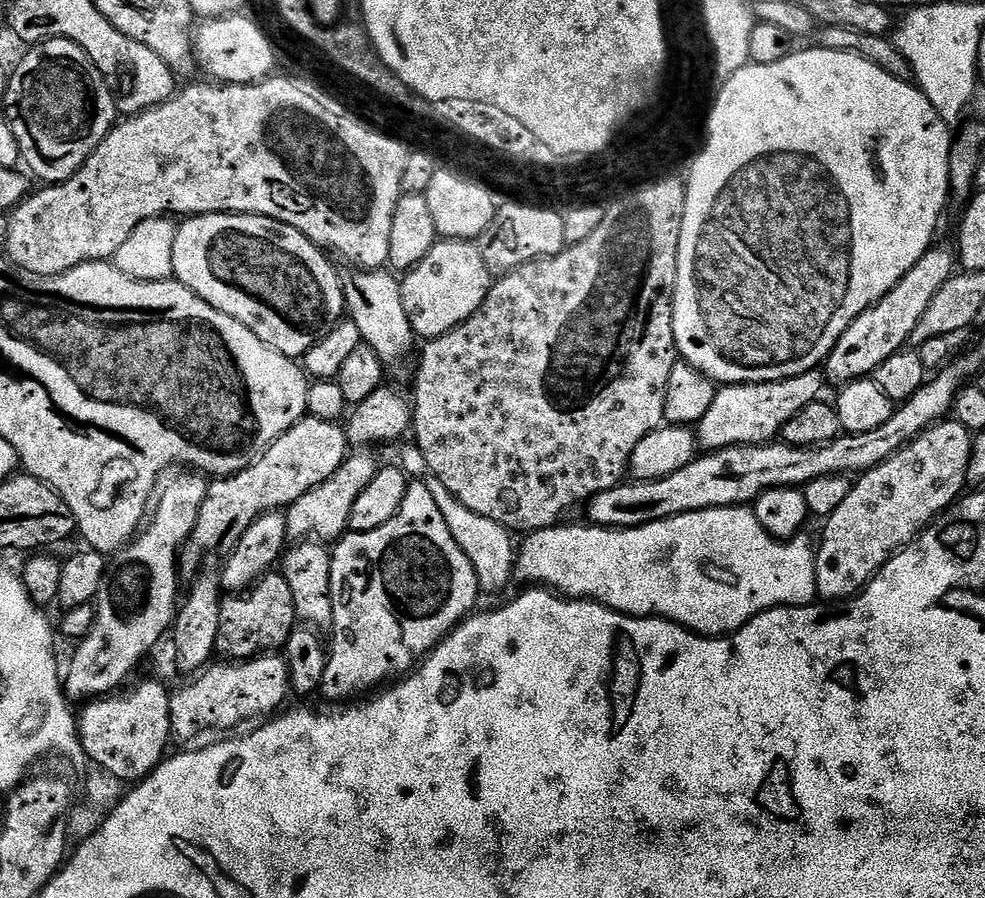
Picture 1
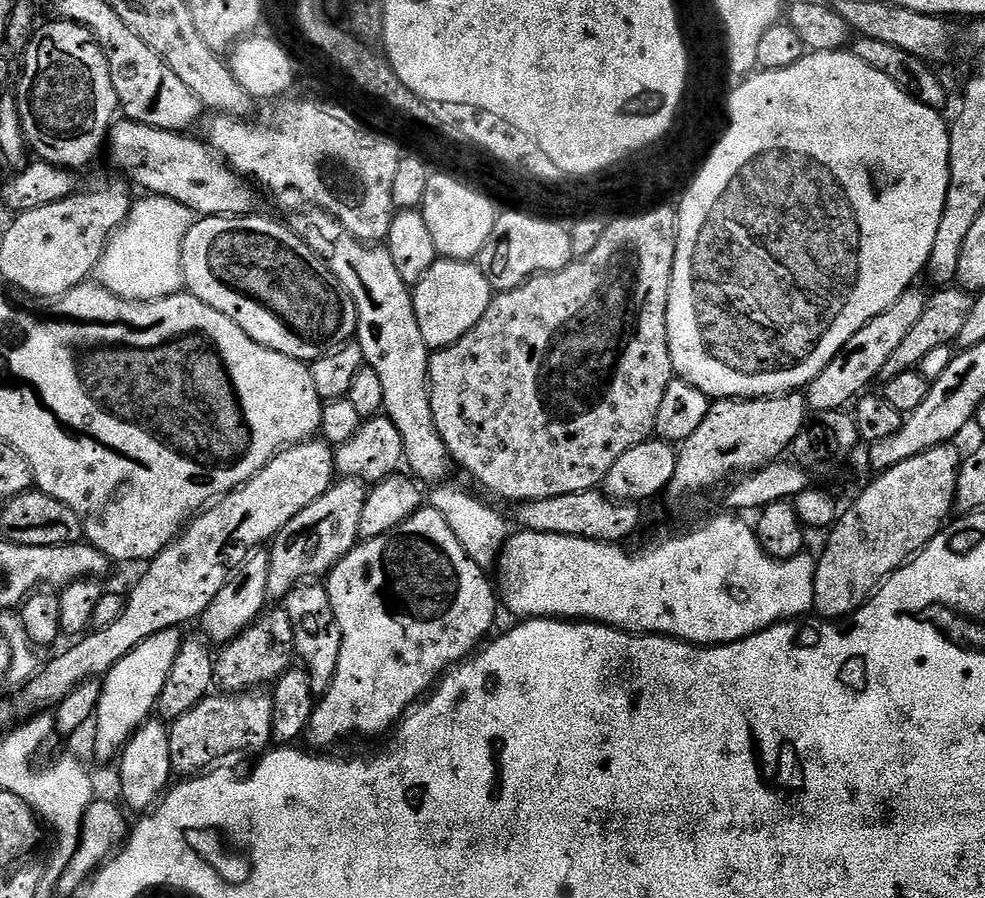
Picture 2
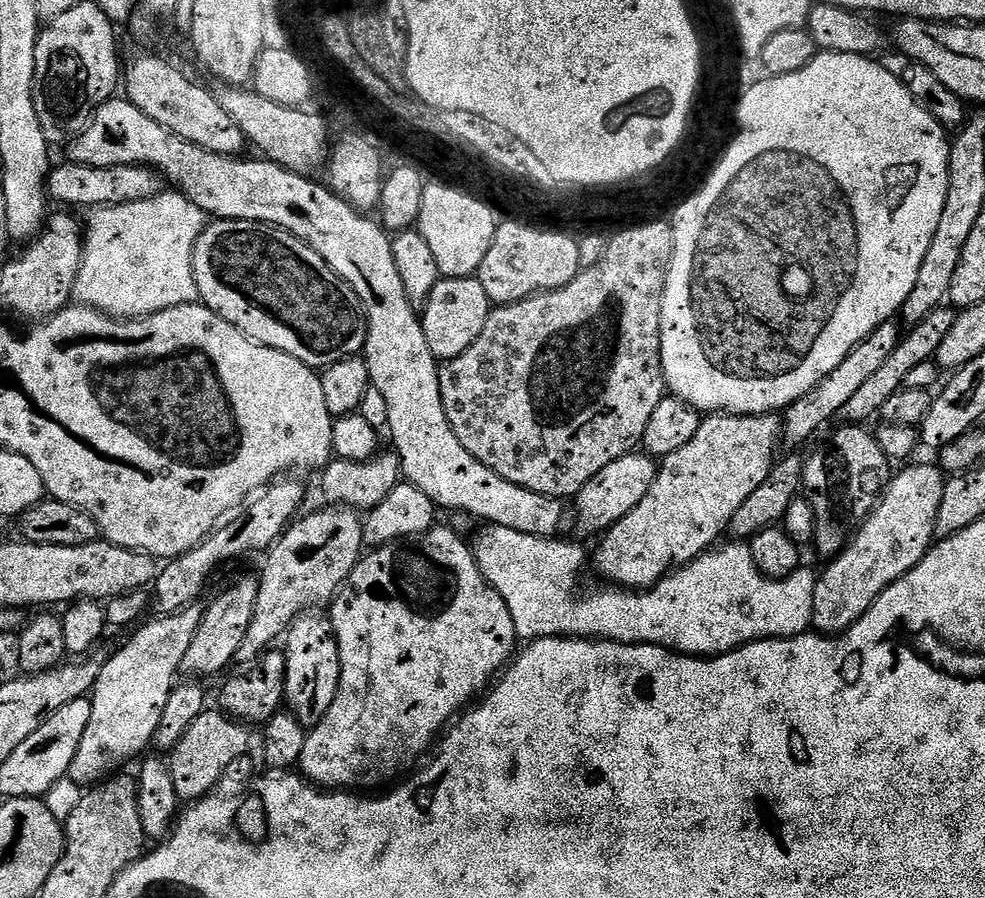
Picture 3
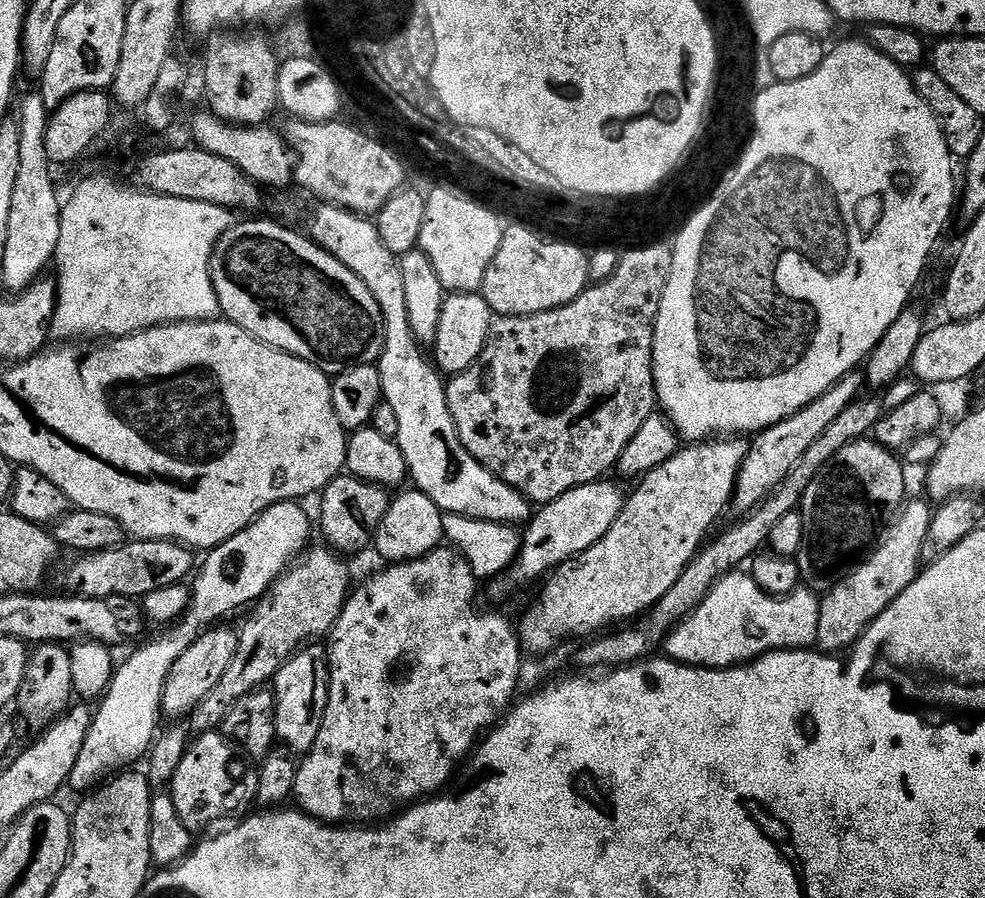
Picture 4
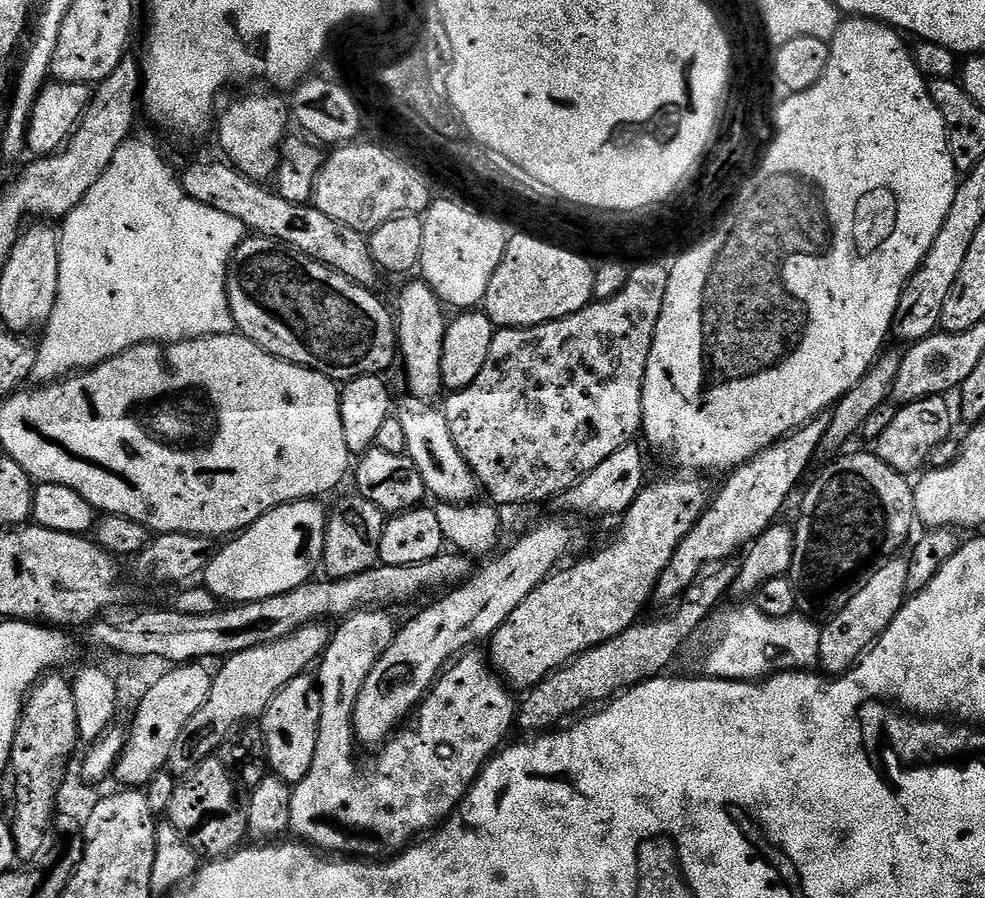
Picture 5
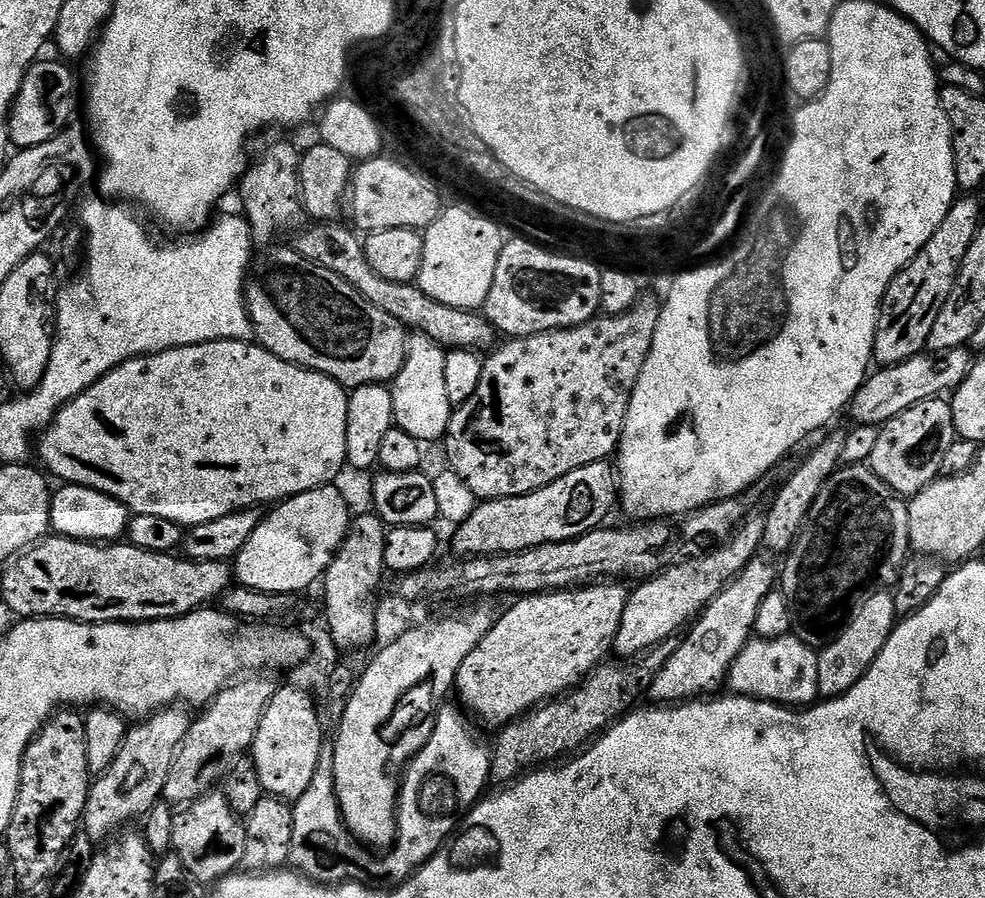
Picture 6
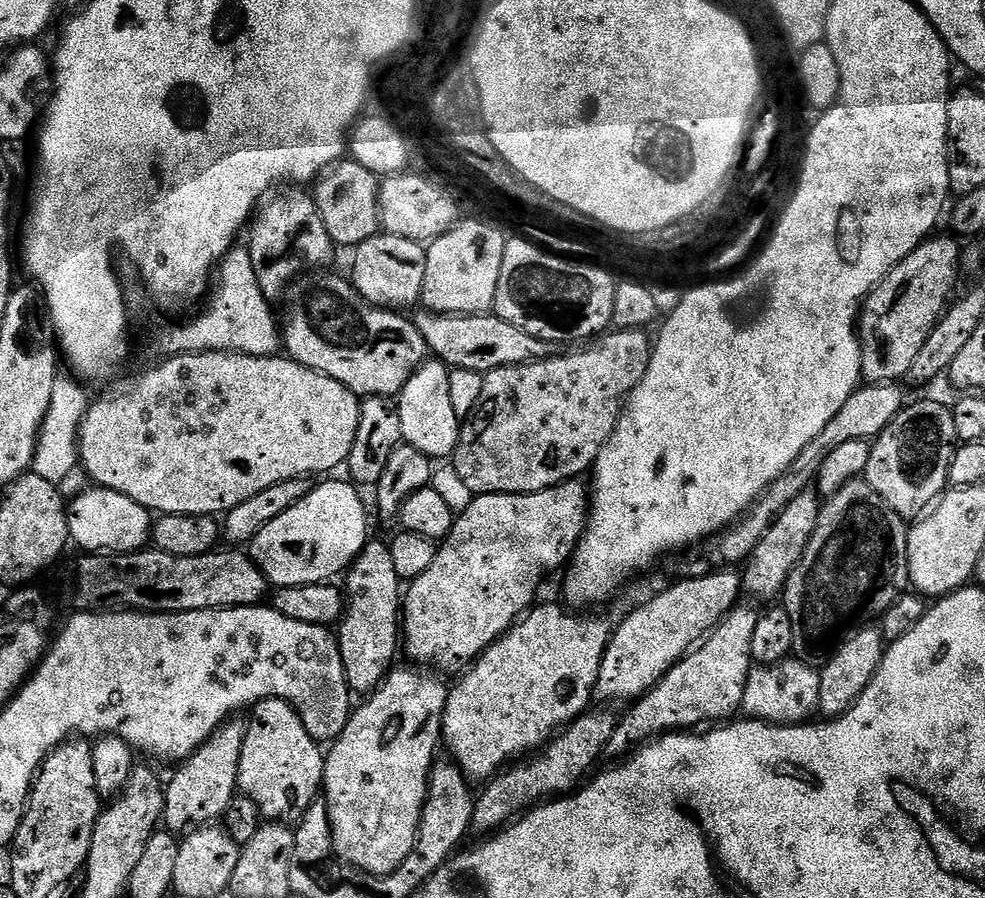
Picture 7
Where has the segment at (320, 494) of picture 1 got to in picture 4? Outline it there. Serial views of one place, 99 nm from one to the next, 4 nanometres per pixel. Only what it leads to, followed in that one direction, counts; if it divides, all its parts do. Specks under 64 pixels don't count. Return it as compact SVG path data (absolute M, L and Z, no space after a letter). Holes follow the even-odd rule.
M327 546L309 547L256 601L251 609L252 617L245 622L244 629L239 629L234 662L230 662L218 686L214 686L214 690L198 702L191 714L190 728L193 733L219 729L226 714L230 714L230 706L234 706L238 698L275 681L280 667L305 642L315 641L312 640L315 636L327 637L331 633L340 611L344 609L344 601L350 595L348 568L339 559L343 560Z

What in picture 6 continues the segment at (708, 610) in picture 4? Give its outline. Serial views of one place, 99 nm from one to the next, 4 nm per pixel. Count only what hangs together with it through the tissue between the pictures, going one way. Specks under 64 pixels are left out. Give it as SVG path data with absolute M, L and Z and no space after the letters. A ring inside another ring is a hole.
M795 634L773 640L753 638L738 654L726 681L729 693L749 696L755 700L768 700L772 704L783 704L797 710L817 703L820 696L818 686L818 652L806 646Z

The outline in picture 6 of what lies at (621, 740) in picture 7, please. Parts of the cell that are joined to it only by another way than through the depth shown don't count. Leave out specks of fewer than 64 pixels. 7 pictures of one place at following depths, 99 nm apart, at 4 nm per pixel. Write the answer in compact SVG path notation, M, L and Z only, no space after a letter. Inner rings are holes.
M757 554L725 586L722 594L718 594L714 602L704 607L703 614L687 629L686 635L677 643L674 654L666 658L666 666L658 670L654 682L647 690L647 695L653 696L657 705L672 706L677 702L708 698L725 687L738 654L742 654L749 640L753 639L758 605L762 598L766 598L766 594L775 592L778 588L778 564L767 558L772 559Z

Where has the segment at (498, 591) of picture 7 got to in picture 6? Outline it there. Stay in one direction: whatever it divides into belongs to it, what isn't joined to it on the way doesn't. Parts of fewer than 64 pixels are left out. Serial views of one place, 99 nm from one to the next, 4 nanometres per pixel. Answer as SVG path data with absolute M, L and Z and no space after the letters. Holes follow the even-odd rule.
M608 460L570 470L545 488L536 488L525 496L477 503L470 518L455 525L452 548L457 557L499 556L506 552L521 552L534 546L566 542L587 532L593 532L618 504L618 472Z

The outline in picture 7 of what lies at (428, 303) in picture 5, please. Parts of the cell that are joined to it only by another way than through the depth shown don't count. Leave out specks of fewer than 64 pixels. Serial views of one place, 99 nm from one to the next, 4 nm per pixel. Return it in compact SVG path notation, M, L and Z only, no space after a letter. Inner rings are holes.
M438 359L425 360L398 397L403 443L409 444L414 450L422 450L422 454L426 454L434 462L447 461L456 451L460 437L462 418L454 414L450 399L449 371L448 365Z

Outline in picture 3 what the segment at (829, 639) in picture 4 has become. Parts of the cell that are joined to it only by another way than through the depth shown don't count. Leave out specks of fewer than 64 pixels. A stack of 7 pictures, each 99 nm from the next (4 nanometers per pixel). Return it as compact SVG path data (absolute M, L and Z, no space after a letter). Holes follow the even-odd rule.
M935 463L907 466L893 475L880 503L856 529L848 544L816 577L812 628L821 636L850 630L880 595L898 578L910 574L936 540L938 505L942 502L945 473Z

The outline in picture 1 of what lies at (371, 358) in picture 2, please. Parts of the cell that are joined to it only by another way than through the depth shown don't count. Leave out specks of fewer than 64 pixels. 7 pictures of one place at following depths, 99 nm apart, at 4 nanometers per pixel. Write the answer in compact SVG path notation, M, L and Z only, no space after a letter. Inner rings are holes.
M352 270L349 273L343 277L344 303L347 315L354 326L358 326L361 341L372 347L386 366L406 359L412 352L414 333L406 318L406 306L402 306L400 280L388 270Z

